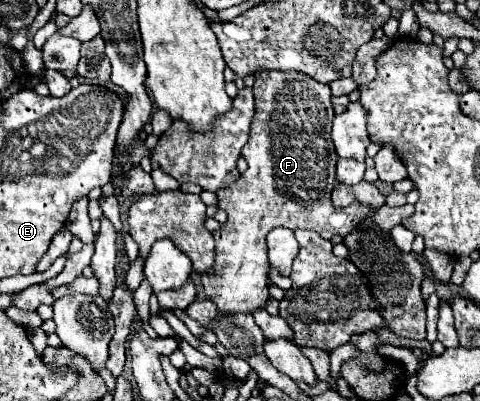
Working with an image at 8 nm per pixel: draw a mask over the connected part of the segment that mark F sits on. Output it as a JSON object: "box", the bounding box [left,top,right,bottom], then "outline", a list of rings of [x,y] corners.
{"box":[201,69,413,313],"outline":[[[259,69],[259,73],[255,73],[253,95],[255,95],[255,115],[253,115],[253,121],[251,121],[249,141],[247,141],[247,145],[245,145],[243,151],[241,151],[241,155],[243,155],[243,159],[247,161],[249,167],[247,167],[247,171],[235,181],[235,185],[229,185],[227,189],[219,189],[219,191],[217,191],[219,207],[227,213],[227,221],[225,221],[217,231],[213,231],[213,239],[215,239],[215,265],[213,265],[213,269],[209,269],[207,273],[203,273],[203,277],[201,277],[201,279],[203,279],[205,295],[207,295],[211,301],[217,303],[217,307],[219,307],[221,313],[251,313],[253,309],[265,307],[265,301],[269,299],[269,295],[267,295],[267,269],[269,269],[269,267],[267,267],[267,261],[265,261],[265,237],[267,237],[267,233],[269,233],[273,227],[323,229],[323,237],[325,237],[325,239],[331,239],[333,235],[341,235],[341,237],[347,235],[347,233],[349,233],[357,223],[361,223],[367,215],[373,215],[375,221],[379,223],[379,227],[381,227],[383,231],[387,231],[387,229],[399,225],[403,219],[411,217],[411,213],[413,213],[413,205],[409,205],[409,203],[405,203],[405,205],[401,205],[401,207],[383,205],[383,209],[373,209],[373,213],[371,213],[371,209],[369,209],[367,205],[361,205],[361,203],[349,205],[349,207],[345,207],[345,209],[335,209],[335,207],[331,205],[331,189],[333,189],[333,185],[335,185],[335,163],[337,163],[339,157],[337,157],[337,153],[335,153],[335,149],[333,149],[333,141],[331,141],[331,121],[333,121],[335,113],[333,113],[333,105],[331,105],[331,89],[329,89],[329,85],[323,85],[323,83],[315,81],[315,79],[307,77],[305,73],[295,73],[295,71],[283,73],[283,71]]]}

